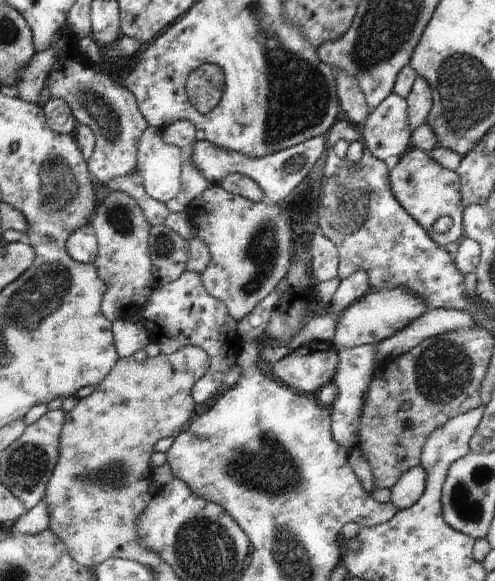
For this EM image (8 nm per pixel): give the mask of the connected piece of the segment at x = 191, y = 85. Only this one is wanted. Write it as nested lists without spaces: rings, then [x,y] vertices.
[[[204,64],[191,71],[186,90],[189,101],[198,113],[210,113],[222,99],[226,83],[222,67],[215,64]]]

